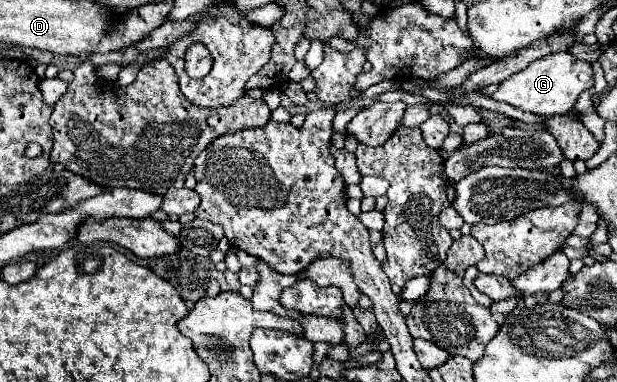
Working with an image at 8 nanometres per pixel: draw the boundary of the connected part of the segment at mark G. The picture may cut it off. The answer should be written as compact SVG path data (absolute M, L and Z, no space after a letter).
M558 51L552 55L546 55L544 59L538 59L536 63L530 63L520 73L514 73L512 77L508 77L504 83L498 85L498 91L492 97L496 101L510 103L534 115L544 115L544 117L552 117L558 113L564 115L572 111L578 95L584 89L590 89L594 85L592 75L594 75L592 63L580 61L568 51Z

